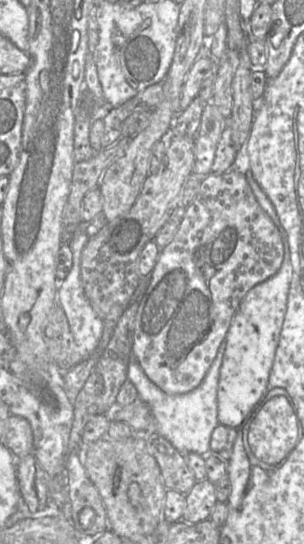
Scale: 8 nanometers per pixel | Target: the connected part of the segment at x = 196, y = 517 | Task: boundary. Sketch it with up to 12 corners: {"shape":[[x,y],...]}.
{"shape":[[198,481],[185,494],[181,520],[210,518],[217,502],[215,484]]}

